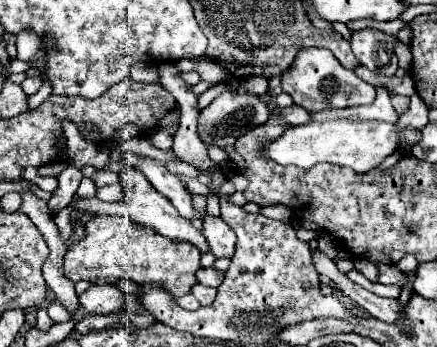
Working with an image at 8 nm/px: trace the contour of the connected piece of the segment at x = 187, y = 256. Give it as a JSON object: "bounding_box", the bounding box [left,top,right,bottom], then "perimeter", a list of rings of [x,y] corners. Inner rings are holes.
{"bounding_box":[64,215,200,297],"perimeter":[[[96,215],[84,223],[84,231],[86,235],[76,245],[72,245],[64,257],[64,275],[74,283],[82,279],[84,281],[104,281],[104,283],[118,283],[122,279],[130,279],[140,285],[158,283],[174,297],[182,297],[190,293],[190,287],[196,283],[194,273],[200,267],[200,251],[186,241],[166,239],[158,235],[156,231],[140,229],[128,217],[118,217],[118,215]]]}

